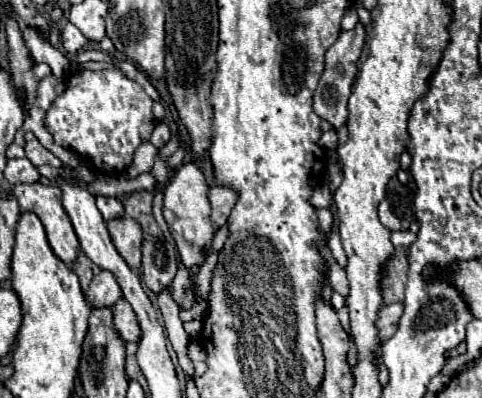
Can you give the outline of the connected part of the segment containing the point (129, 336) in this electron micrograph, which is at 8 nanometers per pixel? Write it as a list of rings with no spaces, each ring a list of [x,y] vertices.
[[[122,298],[114,304],[116,308],[116,330],[120,332],[120,338],[124,342],[138,342],[140,340],[140,324],[136,320],[136,314],[132,310],[132,306]]]

